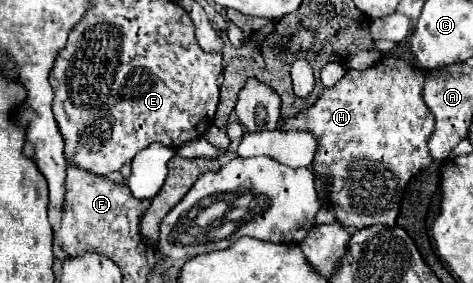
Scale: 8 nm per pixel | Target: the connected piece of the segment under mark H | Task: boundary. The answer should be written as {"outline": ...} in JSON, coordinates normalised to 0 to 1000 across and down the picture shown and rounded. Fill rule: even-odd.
{"outline":[[[808,201],[799,223],[791,223],[770,251],[736,244],[732,265],[706,307],[681,322],[664,378],[647,378],[647,392],[638,392],[638,406],[622,406],[622,420],[596,420],[592,442],[596,463],[634,456],[672,477],[672,534],[664,548],[660,604],[693,640],[689,724],[706,739],[710,781],[723,788],[727,802],[765,809],[791,788],[808,788],[820,802],[837,795],[837,767],[846,753],[846,710],[854,675],[863,668],[867,633],[918,576],[905,534],[909,463],[918,456],[918,406],[909,406],[909,385],[892,350],[892,293],[896,293],[892,244],[837,201]],[[778,633],[799,640],[799,647],[786,640],[782,661],[770,661],[770,682],[782,689],[770,696],[765,682],[740,668],[757,647],[782,647]]]}

